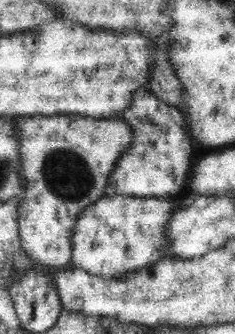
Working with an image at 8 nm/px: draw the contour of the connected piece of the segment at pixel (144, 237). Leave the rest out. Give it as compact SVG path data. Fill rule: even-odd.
M110 193L88 206L88 209L75 223L71 233L72 251L71 260L77 268L84 269L87 273L103 277L127 277L127 273L135 273L141 269L149 268L155 261L165 258L170 247L167 238L167 225L176 213L173 201L164 198L133 198Z

